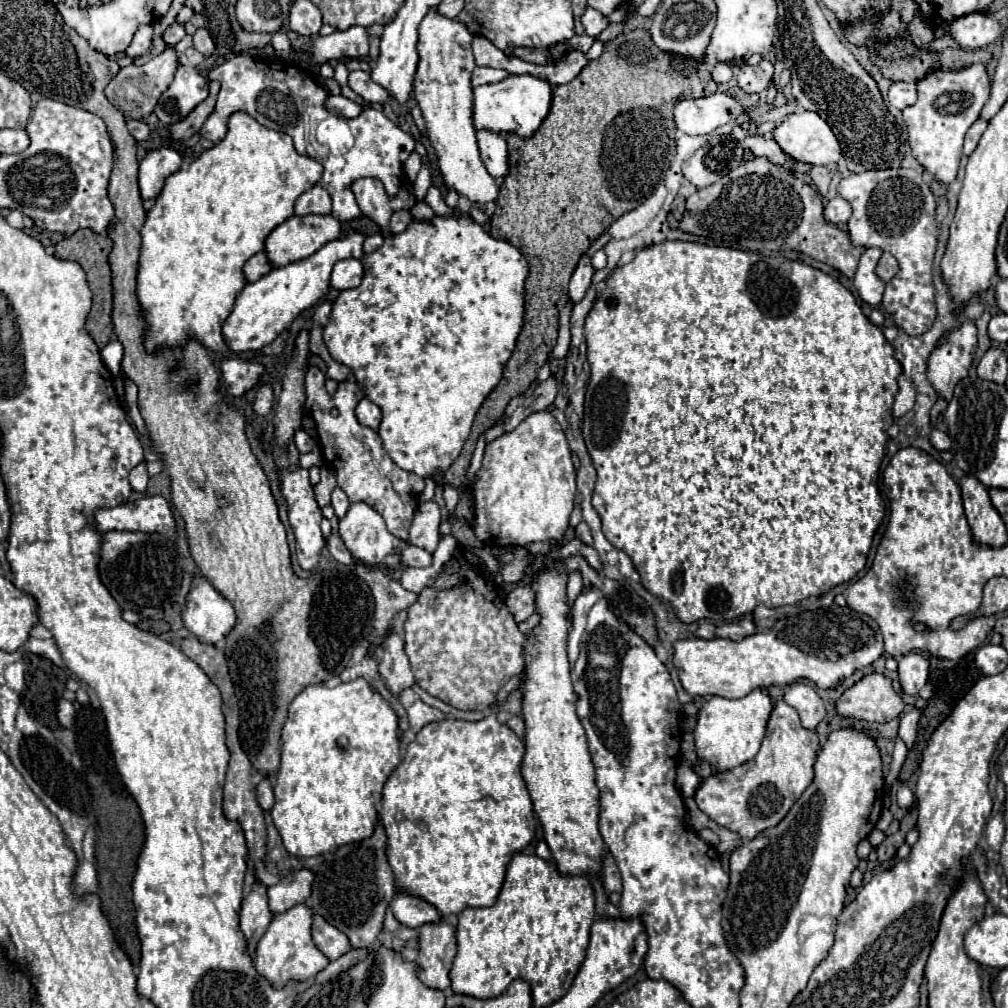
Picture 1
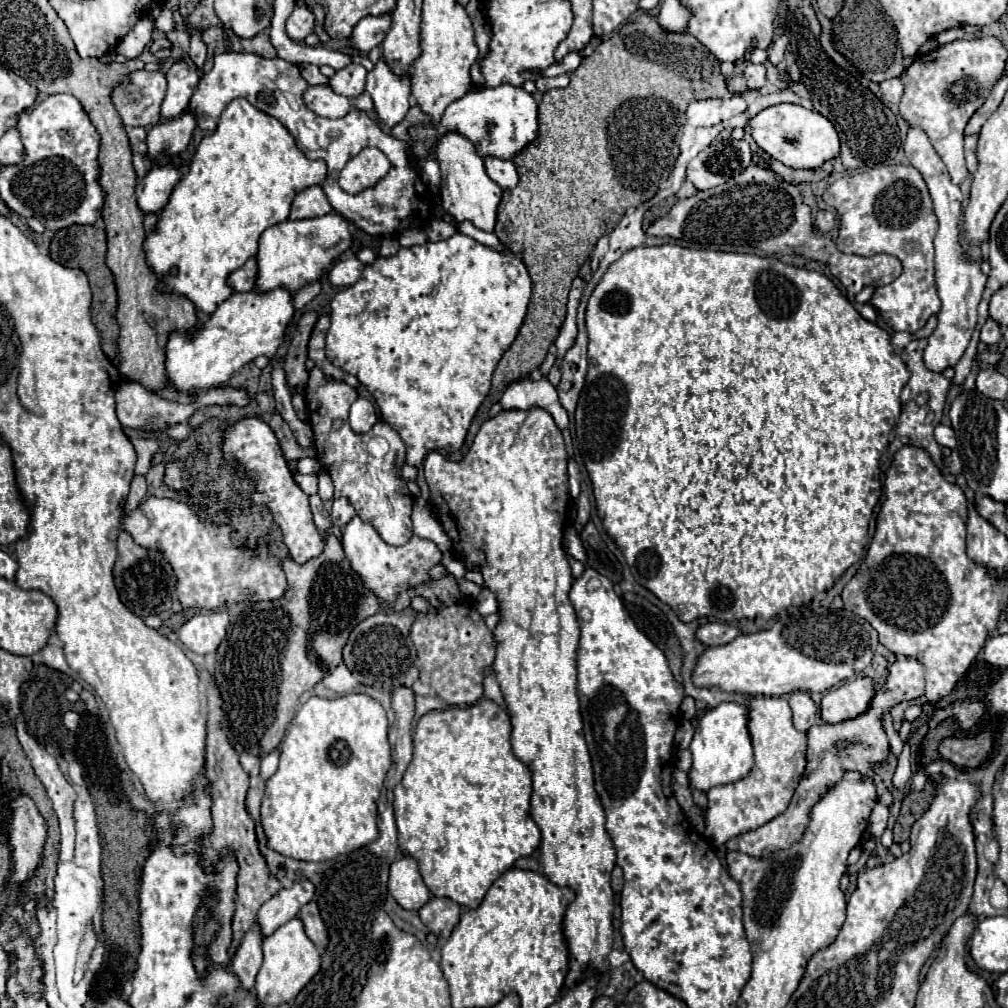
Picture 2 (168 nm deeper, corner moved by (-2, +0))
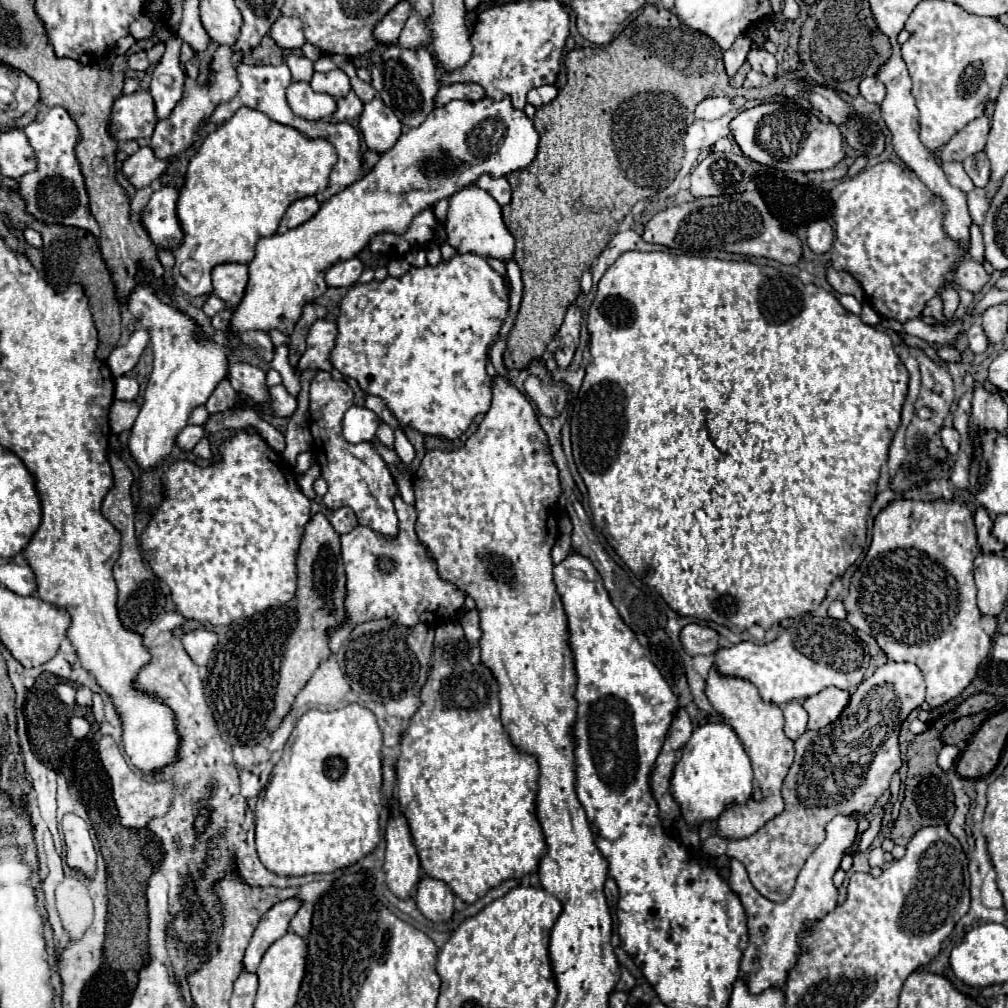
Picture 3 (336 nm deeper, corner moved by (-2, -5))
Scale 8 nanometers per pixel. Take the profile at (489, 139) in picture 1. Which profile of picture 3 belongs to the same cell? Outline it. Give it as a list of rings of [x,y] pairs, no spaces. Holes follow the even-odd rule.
[[[483,174],[479,180],[477,180],[477,186],[483,188],[485,192],[489,192],[501,206],[509,204],[511,202],[511,186],[507,182],[507,178],[491,178],[489,174]]]

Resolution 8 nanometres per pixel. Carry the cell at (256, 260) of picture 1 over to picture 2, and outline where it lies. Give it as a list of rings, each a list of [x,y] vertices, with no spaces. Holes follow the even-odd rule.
[[[253,257],[241,269],[237,269],[229,275],[229,285],[235,291],[253,291],[255,281],[257,281],[257,261]]]

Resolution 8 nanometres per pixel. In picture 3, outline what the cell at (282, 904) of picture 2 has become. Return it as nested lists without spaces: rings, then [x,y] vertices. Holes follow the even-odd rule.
[[[291,898],[291,900],[283,900],[279,904],[275,904],[267,914],[263,914],[263,918],[259,920],[255,932],[253,932],[253,938],[247,946],[247,952],[245,952],[245,958],[243,958],[243,968],[247,972],[255,972],[265,950],[275,942],[279,940],[281,936],[287,934],[289,930],[289,922],[291,918],[295,916],[295,912],[299,910],[299,900],[297,898]]]

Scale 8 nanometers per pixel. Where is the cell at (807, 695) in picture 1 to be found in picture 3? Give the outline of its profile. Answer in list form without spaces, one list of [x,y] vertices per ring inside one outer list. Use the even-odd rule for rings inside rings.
[[[789,702],[787,708],[783,710],[785,716],[785,736],[791,740],[797,740],[805,730],[807,730],[807,712],[799,702]]]

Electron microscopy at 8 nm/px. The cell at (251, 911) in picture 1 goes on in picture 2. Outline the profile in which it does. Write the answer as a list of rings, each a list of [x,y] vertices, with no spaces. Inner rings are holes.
[[[255,923],[241,939],[241,945],[237,947],[237,953],[233,957],[231,969],[235,971],[235,975],[239,977],[241,985],[245,989],[251,989],[255,983],[255,975],[261,967],[263,961],[263,935],[261,935],[261,927]]]

